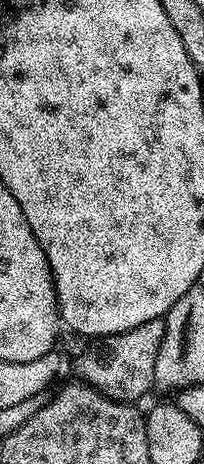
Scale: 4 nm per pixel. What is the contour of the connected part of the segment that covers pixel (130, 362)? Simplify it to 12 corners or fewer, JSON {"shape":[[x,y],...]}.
{"shape":[[164,318],[91,339],[79,381],[115,402],[156,386]]}

